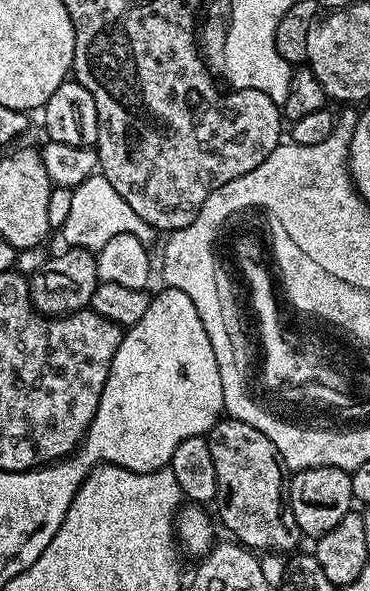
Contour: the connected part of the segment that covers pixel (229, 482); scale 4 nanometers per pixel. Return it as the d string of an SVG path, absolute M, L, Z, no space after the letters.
M231 417L221 418L220 422L215 423L208 432L207 436L208 444L210 445L210 457L214 457L214 473L216 474L216 498L214 500L214 508L216 507L215 514L218 516L220 514L220 519L224 522L224 527L229 531L231 538L235 542L249 548L255 549L257 552L260 551L288 551L287 553L292 553L297 550L300 546L299 543L302 542L302 536L298 528L296 528L296 522L294 521L294 513L290 509L288 504L288 497L286 494L286 468L280 461L280 454L278 449L274 449L274 445L270 441L270 437L266 437L258 429L254 429L254 425L246 425L242 421Z

